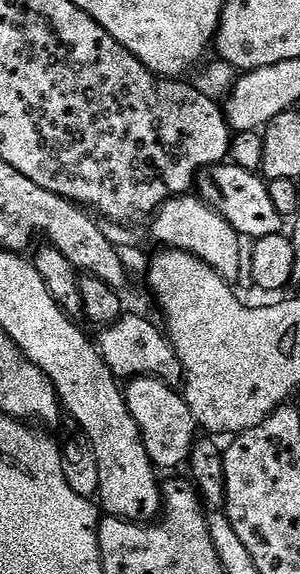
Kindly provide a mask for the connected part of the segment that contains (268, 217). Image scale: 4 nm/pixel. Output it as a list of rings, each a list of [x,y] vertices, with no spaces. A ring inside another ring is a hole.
[[[233,163],[209,165],[198,172],[196,193],[221,217],[228,219],[237,233],[260,238],[283,232],[284,218],[272,204],[269,184],[258,173],[244,171],[244,167]]]

